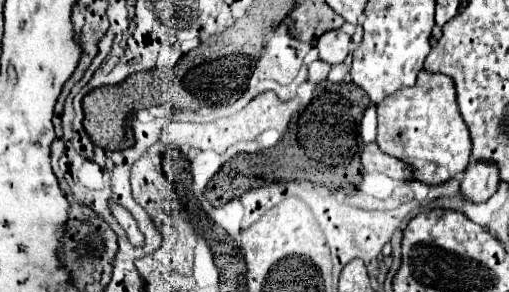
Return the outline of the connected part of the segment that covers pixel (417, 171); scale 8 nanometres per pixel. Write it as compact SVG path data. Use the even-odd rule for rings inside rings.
M420 71L414 87L398 89L376 105L378 111L378 147L382 153L406 161L412 179L426 185L440 185L462 173L470 163L472 141L468 127L460 117L456 89L450 77Z

